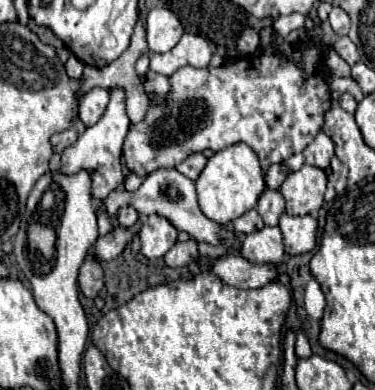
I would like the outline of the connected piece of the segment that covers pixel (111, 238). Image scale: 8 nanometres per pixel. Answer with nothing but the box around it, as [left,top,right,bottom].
[94,221,140,261]

